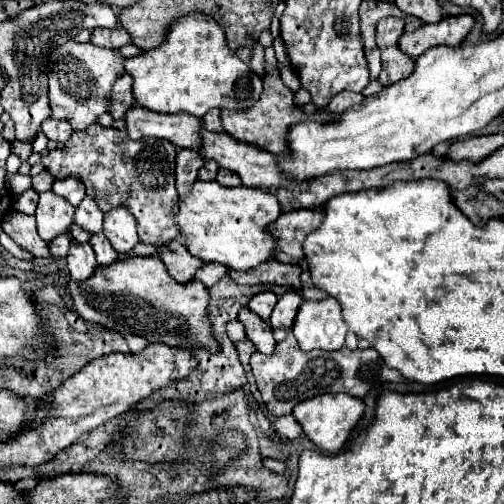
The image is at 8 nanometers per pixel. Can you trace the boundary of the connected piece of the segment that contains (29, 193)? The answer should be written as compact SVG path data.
M30 188L30 190L26 190L14 198L12 208L18 212L24 212L24 214L34 214L36 204L38 204L38 192L34 188Z

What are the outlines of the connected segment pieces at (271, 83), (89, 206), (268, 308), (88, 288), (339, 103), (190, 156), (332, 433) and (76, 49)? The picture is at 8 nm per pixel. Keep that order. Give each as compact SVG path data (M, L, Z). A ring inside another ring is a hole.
M266 62L264 64L264 76L262 76L262 82L264 82L264 92L260 96L260 100L256 102L256 106L248 108L248 110L222 110L220 112L220 118L222 118L222 126L224 126L224 132L230 134L232 138L240 140L240 142L246 142L246 144L254 144L270 154L286 154L286 132L288 128L300 120L300 118L308 118L302 110L296 108L294 104L294 92L284 86L284 82L280 80L280 72L276 70L274 64Z
M84 196L84 200L80 202L80 206L76 208L74 222L78 226L82 226L86 232L96 234L96 232L102 232L102 218L104 218L104 214L96 206L96 202L92 202L92 198Z
M264 290L264 292L254 294L254 298L248 302L248 308L250 308L254 314L258 314L260 318L268 320L270 314L272 314L272 310L274 310L274 306L276 306L276 302L278 302L276 294L270 292L270 290Z
M130 256L126 260L116 260L110 266L98 266L88 280L70 280L68 290L74 300L74 310L82 320L120 334L138 334L148 342L162 342L184 350L218 350L206 316L208 288L200 280L186 284L176 282L168 276L164 264L156 256Z
M344 92L344 94L336 94L336 98L332 98L332 102L328 104L328 110L332 114L342 114L346 112L350 106L354 106L356 102L362 102L364 96L356 94L356 92Z
M180 150L176 156L176 190L178 194L188 194L192 184L198 180L198 170L204 160L196 150Z
M322 394L322 396L314 396L310 400L300 402L292 414L302 426L304 436L312 444L316 444L324 452L340 452L352 428L358 424L358 420L364 414L364 402L358 398L352 398L350 394Z
M70 40L68 44L56 50L56 60L50 62L50 108L52 116L58 120L66 120L74 130L86 130L96 118L110 110L110 92L114 80L124 72L124 58L116 50L100 48L90 42L78 44Z

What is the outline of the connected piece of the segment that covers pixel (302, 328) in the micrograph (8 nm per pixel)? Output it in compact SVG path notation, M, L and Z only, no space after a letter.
M334 298L320 302L304 300L298 308L292 332L302 350L340 350L348 326L342 320L340 304Z

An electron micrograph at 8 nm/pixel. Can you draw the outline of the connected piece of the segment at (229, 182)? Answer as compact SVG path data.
M220 168L218 176L216 176L216 182L222 184L222 186L240 186L240 184L242 184L236 172L232 172L232 170L224 170L224 168Z

